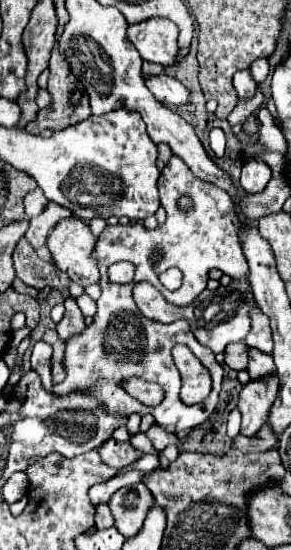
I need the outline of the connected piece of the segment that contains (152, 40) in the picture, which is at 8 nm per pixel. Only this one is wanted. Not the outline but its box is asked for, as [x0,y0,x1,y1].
[127,18,179,66]

